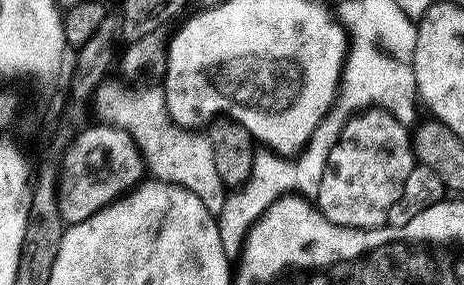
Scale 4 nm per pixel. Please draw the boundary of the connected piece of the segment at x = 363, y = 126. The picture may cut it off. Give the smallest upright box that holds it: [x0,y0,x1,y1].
[316,109,416,227]

